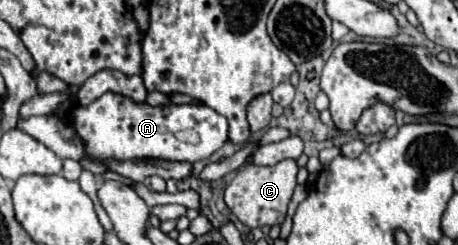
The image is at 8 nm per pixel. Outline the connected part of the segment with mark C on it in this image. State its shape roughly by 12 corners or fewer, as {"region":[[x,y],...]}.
{"region":[[292,159],[246,163],[224,201],[250,229],[280,225],[296,187]]}

